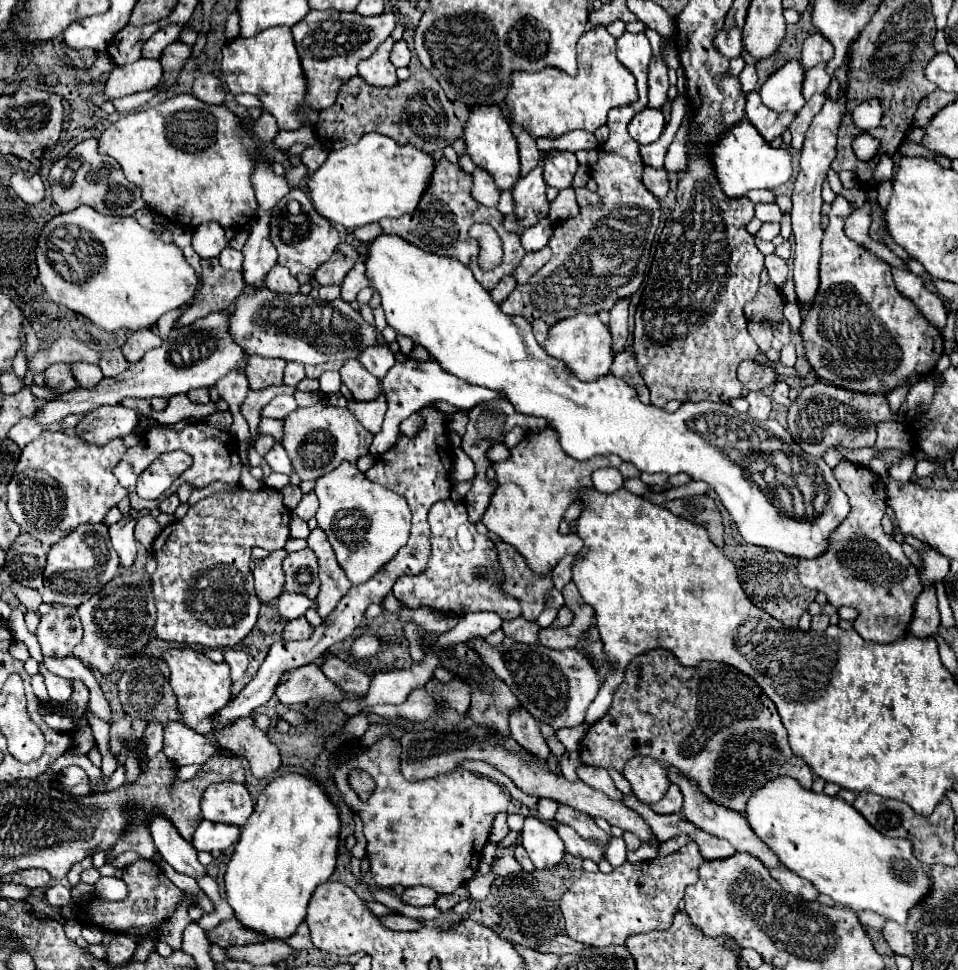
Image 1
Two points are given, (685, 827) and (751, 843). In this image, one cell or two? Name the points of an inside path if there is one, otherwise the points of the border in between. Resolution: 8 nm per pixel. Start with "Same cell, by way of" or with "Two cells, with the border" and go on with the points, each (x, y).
Two cells, with the border (684, 819), (691, 822), (697, 829), (724, 838), (735, 848), (735, 851)

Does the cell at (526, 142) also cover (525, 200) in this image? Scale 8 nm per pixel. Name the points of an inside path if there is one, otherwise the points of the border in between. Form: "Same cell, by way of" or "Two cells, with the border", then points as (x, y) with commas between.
Two cells, with the border (519, 177), (527, 176), (538, 165), (541, 152)

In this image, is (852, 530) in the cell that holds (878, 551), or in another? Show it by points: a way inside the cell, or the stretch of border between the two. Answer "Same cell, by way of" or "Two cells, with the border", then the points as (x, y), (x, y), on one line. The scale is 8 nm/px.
Same cell, by way of (863, 541)

